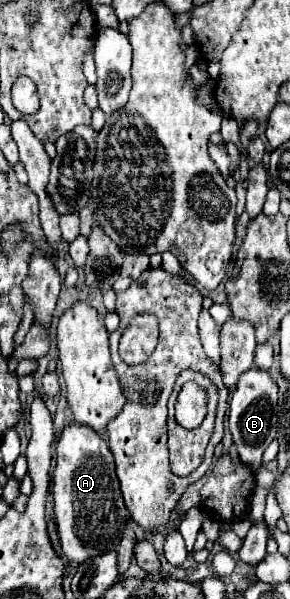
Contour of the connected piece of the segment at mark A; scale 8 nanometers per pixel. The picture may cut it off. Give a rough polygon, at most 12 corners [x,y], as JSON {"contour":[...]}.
{"contour":[[68,425],[52,499],[62,551],[116,549],[126,505],[104,437]]}

